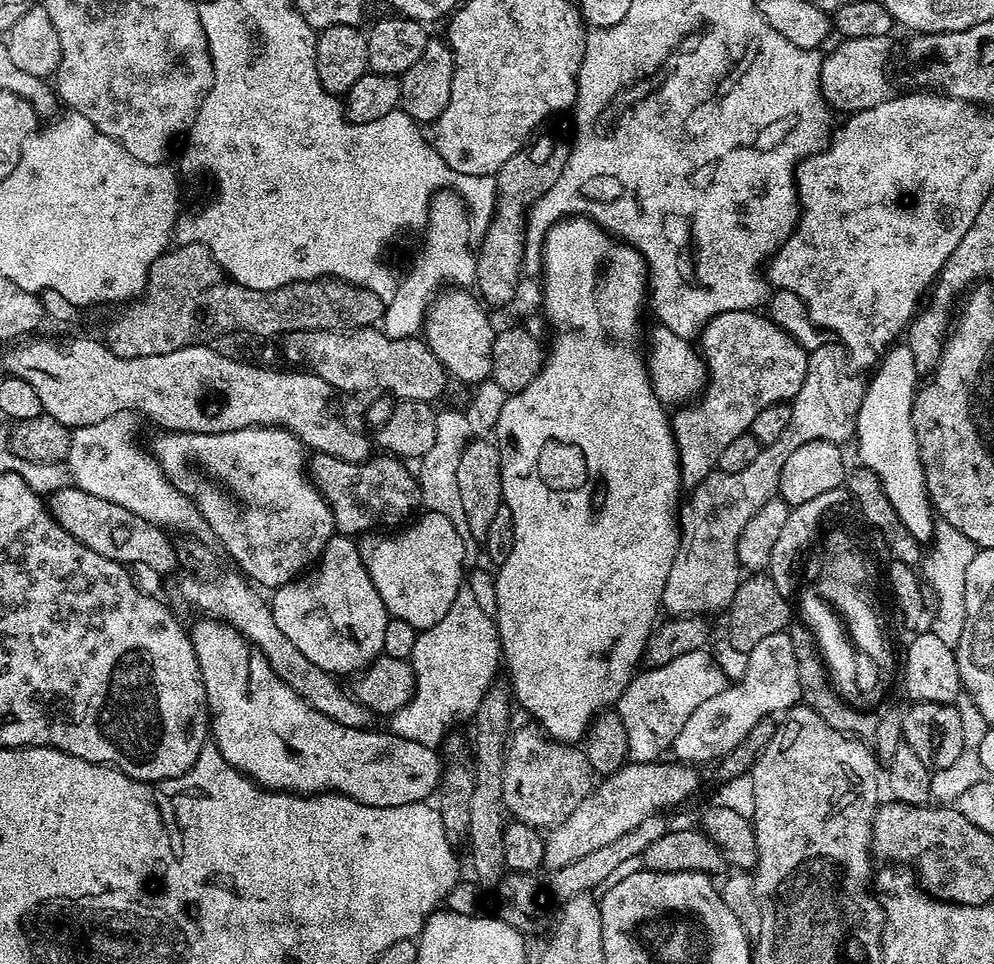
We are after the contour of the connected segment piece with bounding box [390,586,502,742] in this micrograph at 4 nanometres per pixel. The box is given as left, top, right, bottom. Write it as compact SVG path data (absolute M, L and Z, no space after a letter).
M469 587L461 588L442 622L417 635L410 663L416 675L416 692L410 703L392 713L391 731L400 738L443 741L459 720L475 717L482 698L493 687L496 671L502 668L496 621L475 604Z

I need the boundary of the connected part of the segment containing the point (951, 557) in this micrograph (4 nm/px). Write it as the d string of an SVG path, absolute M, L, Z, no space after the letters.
M940 522L936 525L936 535L932 549L927 549L922 560L922 576L927 587L936 595L934 600L934 615L932 617L931 631L946 642L946 646L955 648L958 640L962 638L962 626L966 626L966 568L974 562L977 546L966 538L966 534L958 534L954 526Z

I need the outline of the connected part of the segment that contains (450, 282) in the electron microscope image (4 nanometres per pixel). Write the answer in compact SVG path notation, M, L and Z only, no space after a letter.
M444 190L432 197L428 207L428 223L422 232L424 245L421 246L412 269L397 283L394 298L387 300L384 305L382 331L390 338L419 337L424 317L428 315L428 308L438 290L445 286L472 286L477 283L471 223L473 221L464 199L457 192Z

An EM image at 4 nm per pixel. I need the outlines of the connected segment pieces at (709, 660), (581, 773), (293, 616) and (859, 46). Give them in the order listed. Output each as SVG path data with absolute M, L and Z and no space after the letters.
M706 648L692 650L682 654L679 658L666 663L664 666L646 668L633 675L626 690L619 696L619 701L614 705L614 710L618 713L627 732L628 758L631 763L653 763L657 761L663 751L666 752L677 737L678 732L694 713L695 709L707 699L719 694L728 685L728 679L718 666L715 655Z
M517 727L511 733L504 757L504 781L502 782L504 806L507 815L513 821L529 824L537 830L551 830L562 823L567 816L574 814L577 806L592 793L594 773L584 750L571 744L562 744L558 740L549 738L539 727L531 727L520 729Z
M332 535L319 563L299 578L275 589L271 593L270 603L278 630L282 630L282 634L286 634L286 638L290 638L290 642L294 642L294 646L298 646L298 650L302 650L302 654L314 662L314 666L322 666L322 670L333 674L356 674L366 665L373 664L384 651L382 638L386 634L386 622L390 617L382 602L382 594L378 594L368 567L360 556L359 543L351 535Z
M888 36L870 38L847 38L829 56L820 61L820 89L829 109L836 108L843 114L861 112L878 102L886 102L894 94L894 88L888 81Z

